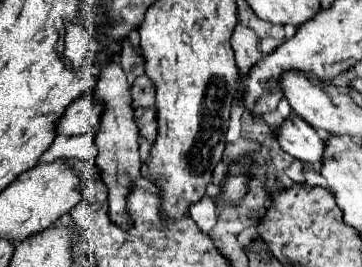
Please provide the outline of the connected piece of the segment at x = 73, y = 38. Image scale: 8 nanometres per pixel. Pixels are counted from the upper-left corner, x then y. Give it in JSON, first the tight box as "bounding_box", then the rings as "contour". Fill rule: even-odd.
{"bounding_box":[64,25,96,69],"contour":[[[68,25],[66,37],[64,37],[64,55],[70,59],[74,69],[78,69],[84,63],[84,57],[96,49],[96,41],[88,35],[88,31],[82,25]]]}

